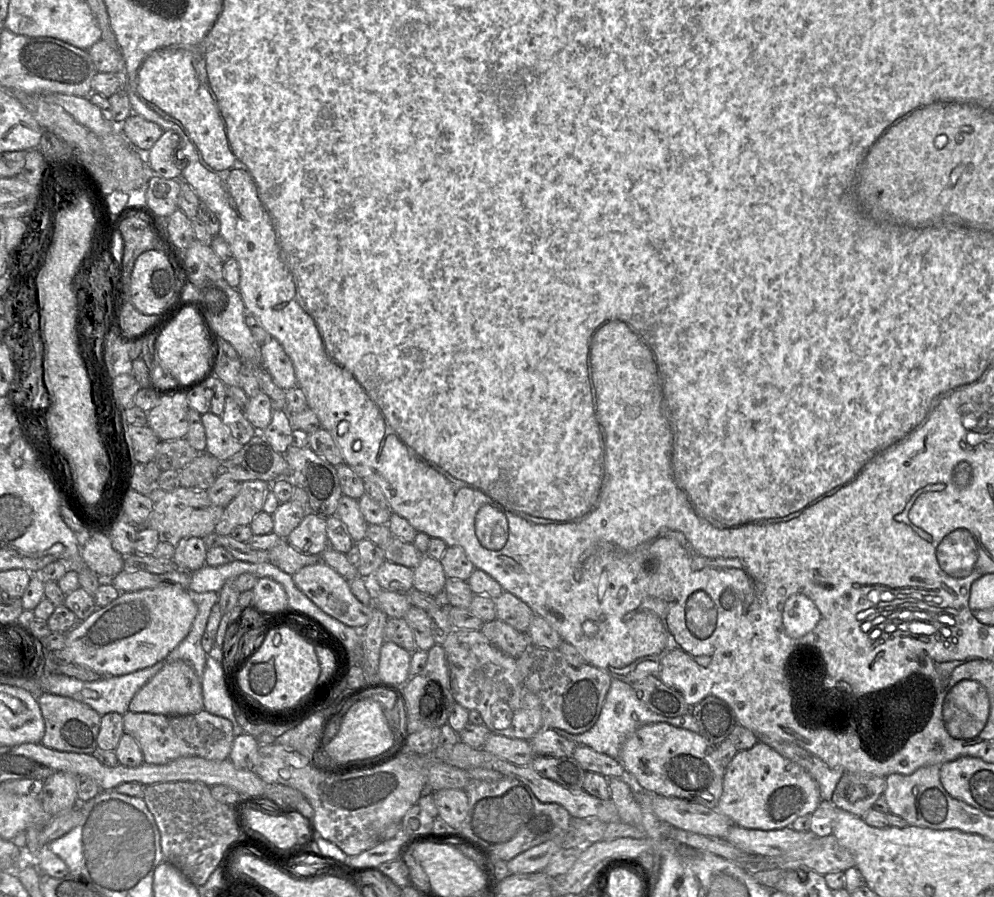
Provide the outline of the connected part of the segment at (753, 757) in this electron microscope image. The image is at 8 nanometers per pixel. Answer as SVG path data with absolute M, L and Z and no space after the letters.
M758 741L748 750L738 751L725 768L723 791L717 810L725 815L732 825L754 830L779 830L789 827L797 818L812 815L821 802L814 779L798 764L784 758L769 745Z

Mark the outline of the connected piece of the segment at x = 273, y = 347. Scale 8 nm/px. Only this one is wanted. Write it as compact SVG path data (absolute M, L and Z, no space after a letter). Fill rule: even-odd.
M271 338L261 345L261 363L267 369L274 382L283 390L298 385L293 362L276 339Z

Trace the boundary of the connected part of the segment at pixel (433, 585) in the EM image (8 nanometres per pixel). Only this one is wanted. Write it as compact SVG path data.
M427 554L423 555L413 572L414 589L431 597L443 591L448 579L441 562Z

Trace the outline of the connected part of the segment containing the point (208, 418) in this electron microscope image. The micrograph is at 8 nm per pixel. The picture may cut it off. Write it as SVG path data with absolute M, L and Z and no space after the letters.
M209 411L201 419L206 432L206 452L219 460L227 460L242 449L243 445L233 438L221 416Z

